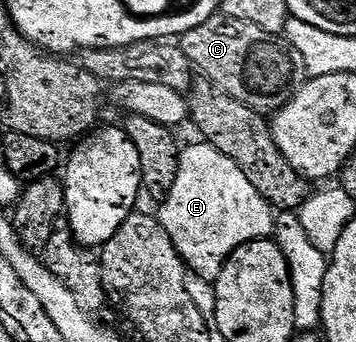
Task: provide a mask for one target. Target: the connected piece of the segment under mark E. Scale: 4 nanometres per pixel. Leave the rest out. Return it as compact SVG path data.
M205 142L193 148L180 150L180 168L177 170L177 179L167 198L160 202L157 218L165 229L165 233L169 233L188 272L214 284L225 261L237 248L254 239L266 239L276 234L274 214L276 215L276 212L271 204L265 197L261 197L261 193L257 193L257 189L253 189L249 177L241 173L239 166L229 157L225 157L225 153L218 151L212 143Z

